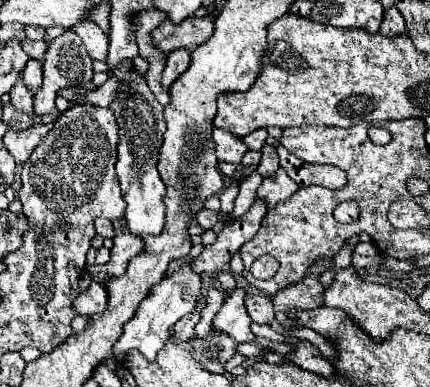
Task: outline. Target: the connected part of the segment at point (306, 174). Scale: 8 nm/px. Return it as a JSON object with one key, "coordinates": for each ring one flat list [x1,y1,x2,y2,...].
{"coordinates":[[283,145,277,147,281,167,289,173,289,177,299,185,299,187,309,187,309,185,323,185,329,189,338,189,345,185,346,174,343,170,331,165,311,165,295,155,291,155]]}

